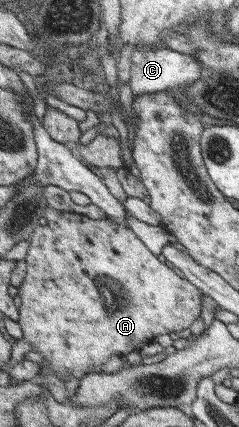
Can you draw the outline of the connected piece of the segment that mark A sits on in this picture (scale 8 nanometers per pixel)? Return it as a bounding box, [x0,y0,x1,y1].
[17,206,203,382]

